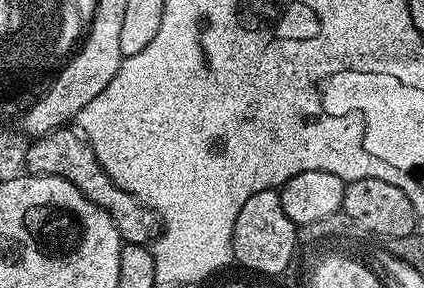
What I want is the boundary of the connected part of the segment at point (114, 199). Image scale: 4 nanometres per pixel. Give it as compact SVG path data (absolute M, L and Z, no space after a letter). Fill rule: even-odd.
M60 129L51 131L47 135L40 134L34 140L36 143L28 145L27 151L25 147L26 170L32 175L61 177L65 181L77 185L77 189L81 189L81 193L85 193L85 197L89 197L89 201L93 201L98 207L105 208L109 217L117 225L124 243L147 245L158 239L161 230L159 216L150 211L140 199L133 197L125 189L116 185L109 177L109 173L105 173L101 161L97 161L87 140L83 138L82 134L72 131L71 129Z

